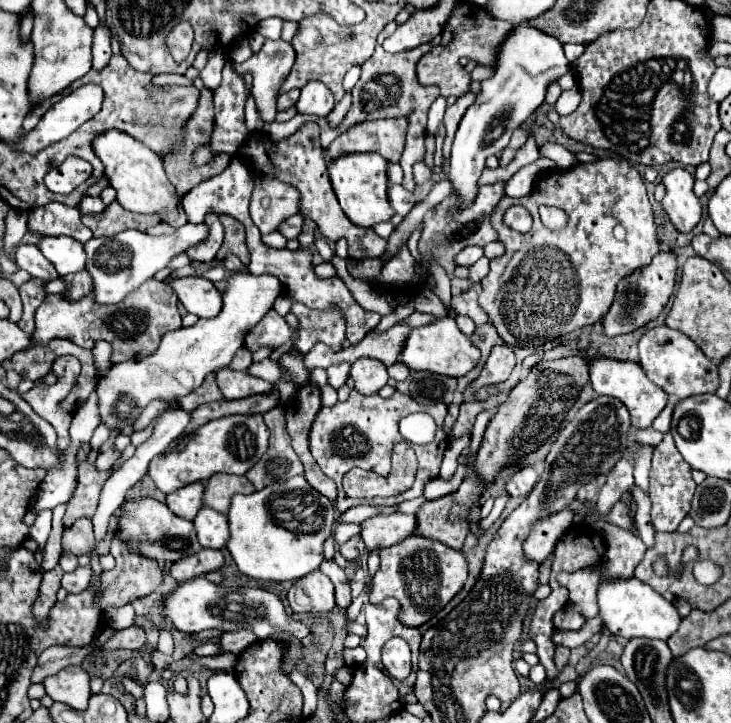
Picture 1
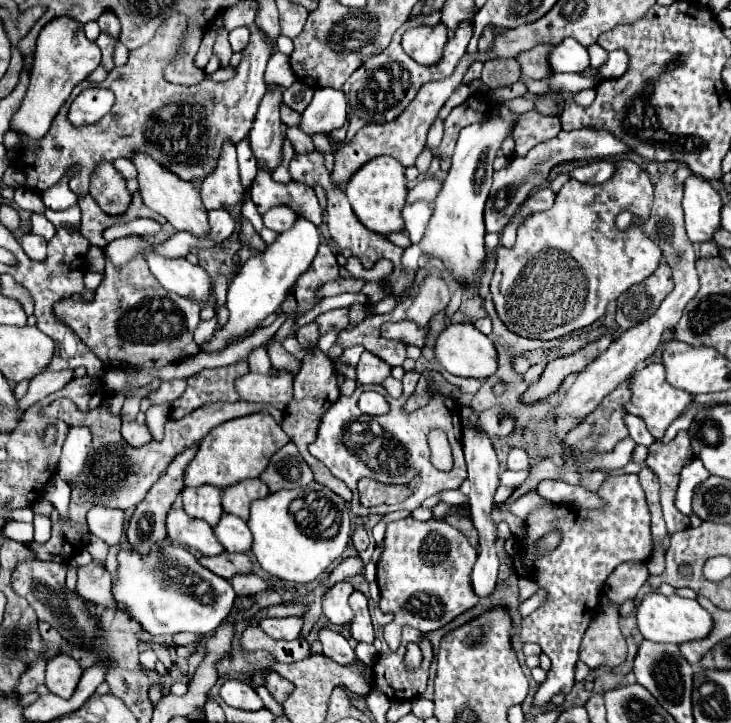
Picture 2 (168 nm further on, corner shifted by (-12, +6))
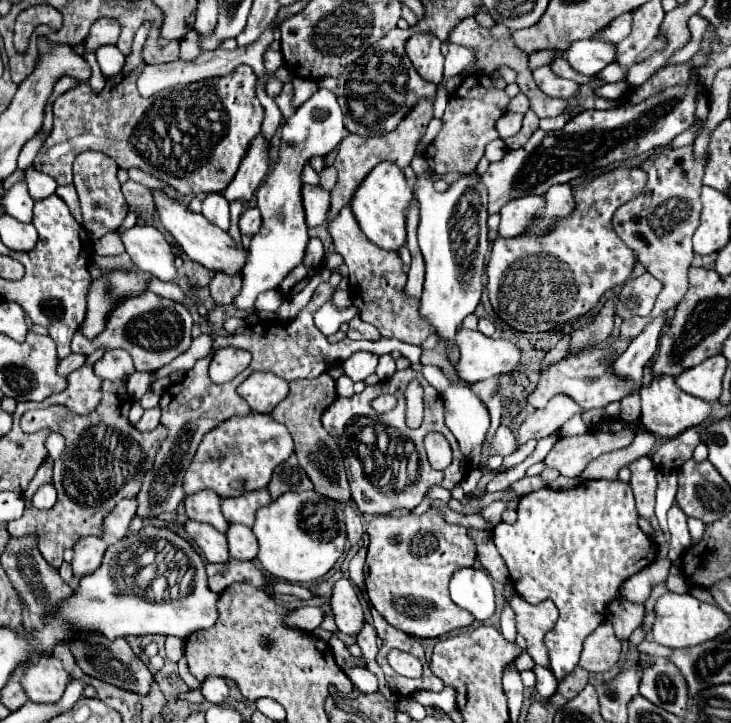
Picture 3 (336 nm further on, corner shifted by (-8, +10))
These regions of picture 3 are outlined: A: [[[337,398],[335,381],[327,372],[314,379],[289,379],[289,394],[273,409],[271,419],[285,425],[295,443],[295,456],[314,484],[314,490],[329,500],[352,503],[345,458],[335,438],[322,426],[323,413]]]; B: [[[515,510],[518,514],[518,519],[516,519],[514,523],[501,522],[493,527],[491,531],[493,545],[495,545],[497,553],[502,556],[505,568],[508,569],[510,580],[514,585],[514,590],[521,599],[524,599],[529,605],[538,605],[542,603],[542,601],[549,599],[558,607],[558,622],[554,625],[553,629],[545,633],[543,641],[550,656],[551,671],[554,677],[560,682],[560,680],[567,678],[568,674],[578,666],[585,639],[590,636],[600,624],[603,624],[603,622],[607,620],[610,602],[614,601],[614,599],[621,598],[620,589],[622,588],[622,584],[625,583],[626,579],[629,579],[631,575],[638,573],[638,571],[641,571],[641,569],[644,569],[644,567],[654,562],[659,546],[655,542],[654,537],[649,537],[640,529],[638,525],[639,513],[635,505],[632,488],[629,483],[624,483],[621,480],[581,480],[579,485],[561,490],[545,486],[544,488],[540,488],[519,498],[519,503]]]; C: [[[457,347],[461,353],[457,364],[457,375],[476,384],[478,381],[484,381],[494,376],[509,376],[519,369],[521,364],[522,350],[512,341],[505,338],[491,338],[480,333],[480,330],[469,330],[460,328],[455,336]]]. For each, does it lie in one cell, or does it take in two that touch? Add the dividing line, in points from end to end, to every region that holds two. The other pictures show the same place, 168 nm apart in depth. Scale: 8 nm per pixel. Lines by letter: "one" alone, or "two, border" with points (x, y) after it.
A: one
B: one
C: one

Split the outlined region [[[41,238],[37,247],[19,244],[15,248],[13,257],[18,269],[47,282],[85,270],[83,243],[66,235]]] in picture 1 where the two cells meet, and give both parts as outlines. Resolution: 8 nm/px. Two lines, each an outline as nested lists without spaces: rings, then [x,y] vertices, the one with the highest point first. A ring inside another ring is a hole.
[[[66,235],[42,236],[39,249],[56,268],[58,276],[85,270],[86,254],[83,243]]]
[[[19,244],[14,250],[13,257],[18,269],[23,269],[32,277],[47,282],[59,277],[56,268],[45,259],[39,246]]]

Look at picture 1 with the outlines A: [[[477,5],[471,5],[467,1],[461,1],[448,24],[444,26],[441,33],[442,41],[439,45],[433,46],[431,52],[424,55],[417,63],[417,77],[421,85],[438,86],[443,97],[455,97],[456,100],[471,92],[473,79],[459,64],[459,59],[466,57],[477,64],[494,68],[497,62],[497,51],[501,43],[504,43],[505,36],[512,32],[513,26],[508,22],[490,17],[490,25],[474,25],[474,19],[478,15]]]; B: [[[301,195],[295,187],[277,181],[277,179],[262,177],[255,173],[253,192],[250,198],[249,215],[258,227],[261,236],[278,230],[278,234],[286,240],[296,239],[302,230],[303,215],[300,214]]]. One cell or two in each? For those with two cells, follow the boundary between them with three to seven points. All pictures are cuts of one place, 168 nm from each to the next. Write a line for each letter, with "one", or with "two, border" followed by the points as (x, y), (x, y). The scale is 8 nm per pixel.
A: one
B: two, border (299, 214), (288, 216), (277, 229)

